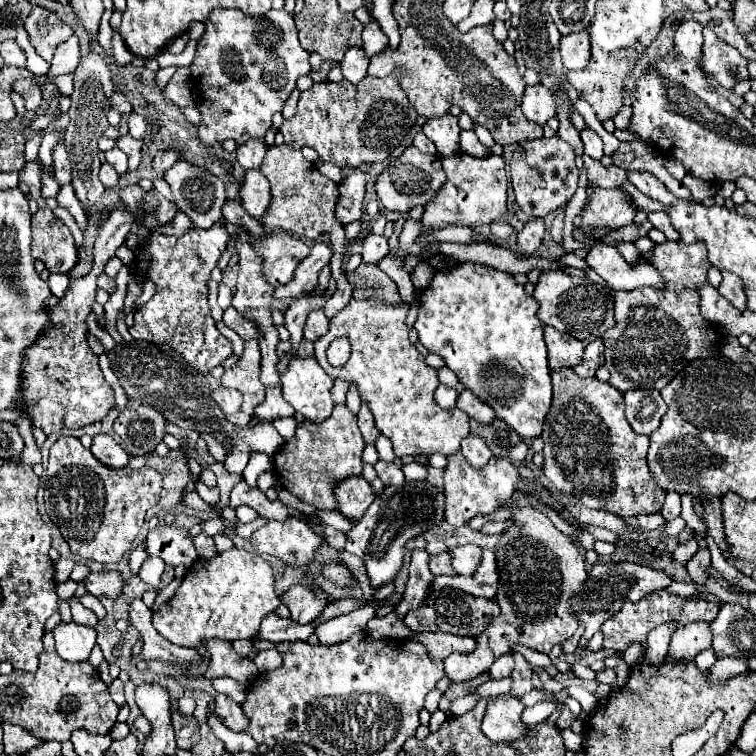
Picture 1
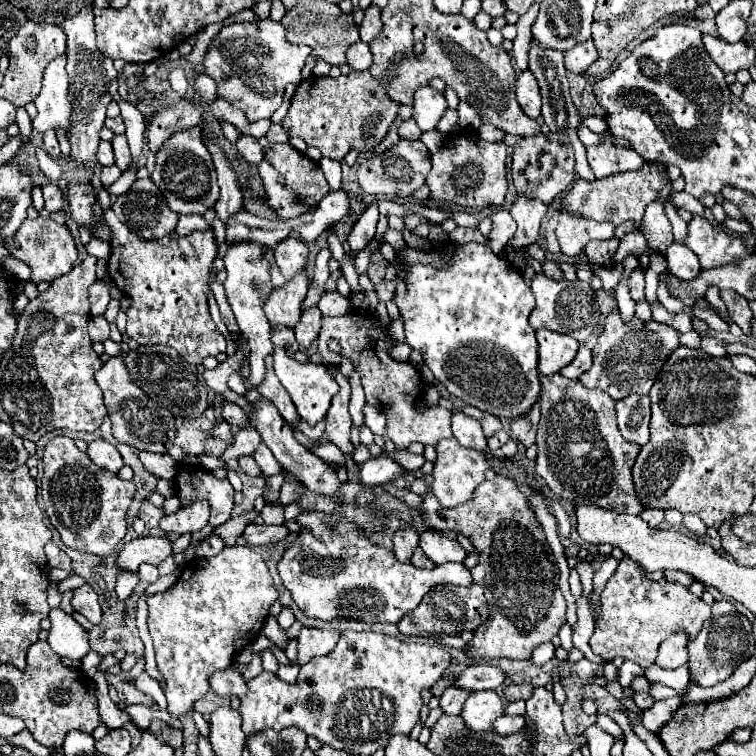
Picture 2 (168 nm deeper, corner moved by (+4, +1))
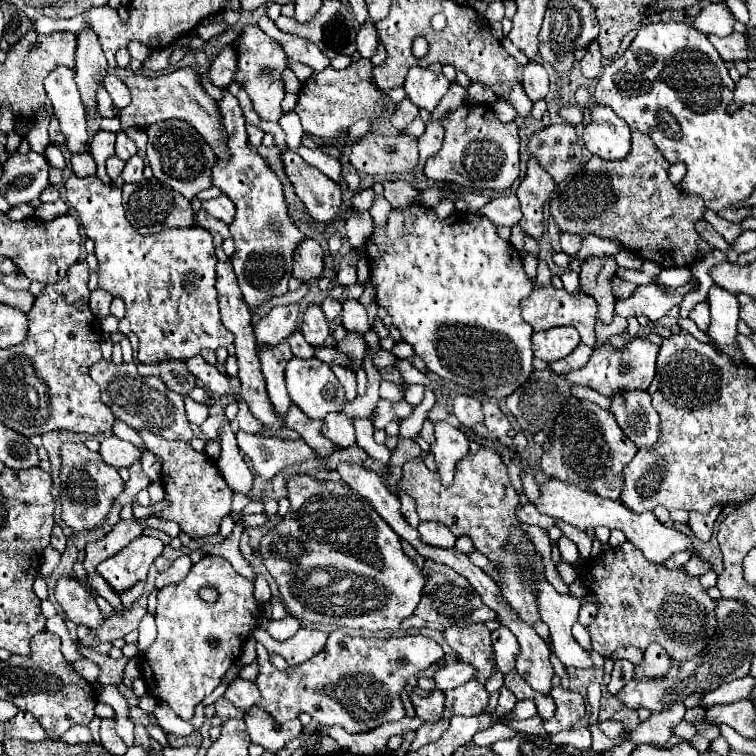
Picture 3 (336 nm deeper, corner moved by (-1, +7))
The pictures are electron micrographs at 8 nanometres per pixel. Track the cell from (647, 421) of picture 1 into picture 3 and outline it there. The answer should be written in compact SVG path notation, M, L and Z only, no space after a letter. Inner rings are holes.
M628 390L612 398L610 410L618 426L638 446L652 446L658 440L658 412L650 404L646 390Z

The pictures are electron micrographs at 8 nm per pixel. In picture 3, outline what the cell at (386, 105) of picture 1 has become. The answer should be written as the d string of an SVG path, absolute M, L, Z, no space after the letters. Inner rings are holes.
M360 58L352 62L346 70L334 70L328 66L326 70L312 74L298 92L298 102L294 112L300 116L304 132L324 138L328 142L336 142L342 132L346 132L356 120L378 122L388 116L386 104L382 100L382 92L372 80L374 64L370 60Z

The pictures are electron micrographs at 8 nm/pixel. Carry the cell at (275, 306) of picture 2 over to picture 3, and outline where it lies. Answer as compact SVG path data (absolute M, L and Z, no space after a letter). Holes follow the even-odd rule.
M298 302L286 304L286 306L276 306L270 310L268 316L264 316L256 326L254 334L258 344L278 344L280 340L288 338L296 330L296 320L298 320Z

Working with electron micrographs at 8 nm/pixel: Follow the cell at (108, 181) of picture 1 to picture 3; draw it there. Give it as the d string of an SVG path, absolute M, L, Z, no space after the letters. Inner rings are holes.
M114 156L114 158L108 158L108 160L106 160L106 172L108 172L108 176L112 178L112 182L120 176L122 168L124 168L124 160L120 160L118 156Z

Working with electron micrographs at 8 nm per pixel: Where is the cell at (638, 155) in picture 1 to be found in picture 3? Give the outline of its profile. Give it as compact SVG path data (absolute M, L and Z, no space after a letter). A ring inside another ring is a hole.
M704 208L704 220L710 222L710 224L714 226L714 230L716 230L728 244L732 244L732 240L734 240L736 236L740 236L740 232L742 232L738 224L732 224L732 222L720 218L720 216L718 216L714 210L710 210L710 208Z

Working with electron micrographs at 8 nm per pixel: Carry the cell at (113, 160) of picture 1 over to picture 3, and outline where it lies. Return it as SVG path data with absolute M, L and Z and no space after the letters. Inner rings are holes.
M100 130L100 132L92 138L92 142L90 142L90 154L92 154L92 158L96 160L96 166L98 166L98 178L100 178L104 184L111 184L112 182L110 181L110 178L108 178L106 170L104 170L104 164L106 164L108 158L116 154L115 141L116 134Z

